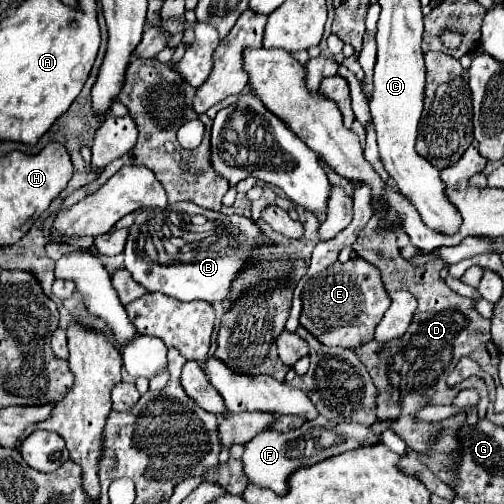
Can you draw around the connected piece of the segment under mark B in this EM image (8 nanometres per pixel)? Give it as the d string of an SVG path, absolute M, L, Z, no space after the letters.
M189 201L167 205L165 209L143 209L137 213L129 237L125 243L125 269L131 273L131 277L143 285L149 293L163 293L167 297L179 299L179 301L223 301L229 295L231 279L245 267L245 259L257 249L257 241L261 241L263 235L259 227L239 215L223 215L215 213L203 207L195 207Z

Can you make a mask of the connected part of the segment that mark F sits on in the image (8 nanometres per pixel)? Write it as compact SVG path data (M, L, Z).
M317 417L315 421L311 421L311 425L301 425L299 429L287 433L275 433L265 429L245 445L241 461L245 465L245 475L251 483L283 495L287 491L287 475L291 475L295 469L315 465L329 459L331 455L341 455L345 451L377 443L381 443L381 433L375 433L371 427L359 423L333 423L331 419Z

